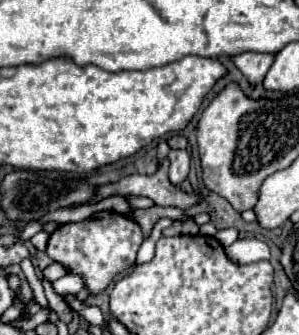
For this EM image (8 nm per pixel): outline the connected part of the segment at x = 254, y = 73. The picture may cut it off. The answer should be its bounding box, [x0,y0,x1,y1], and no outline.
[231,52,275,84]

